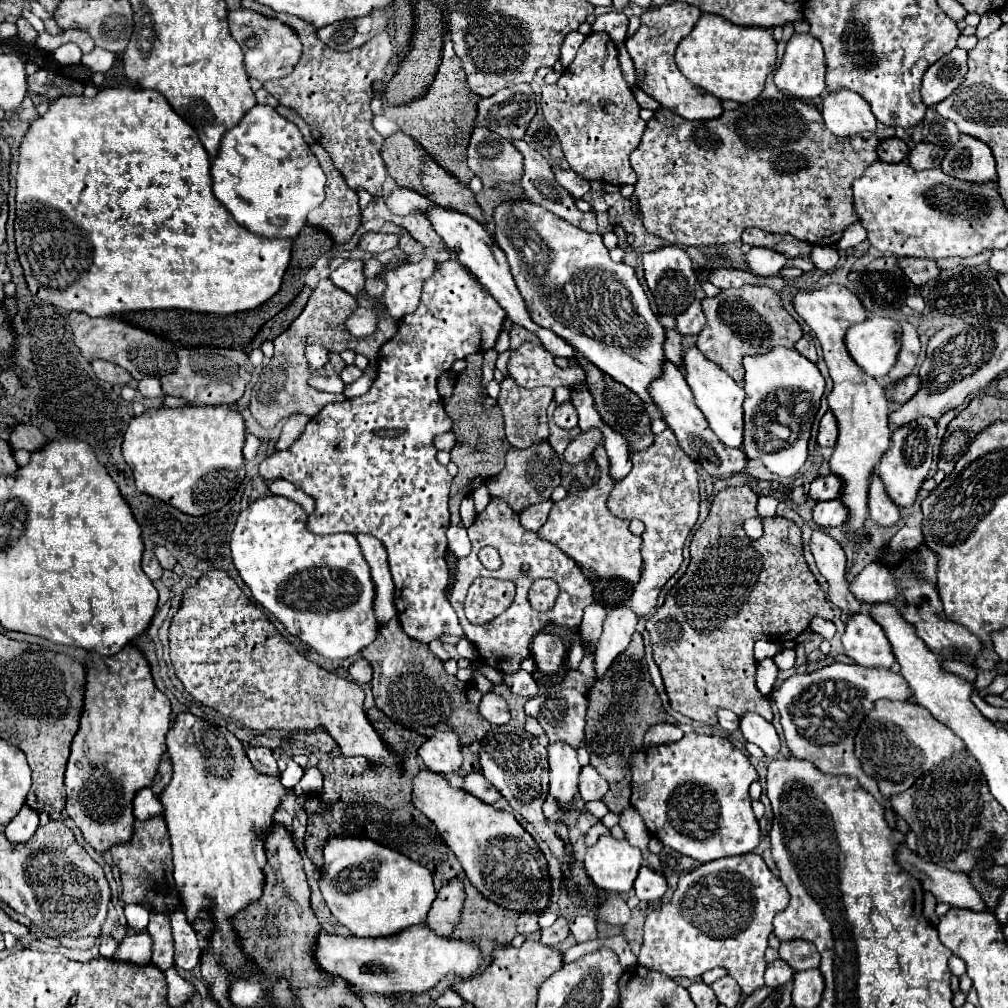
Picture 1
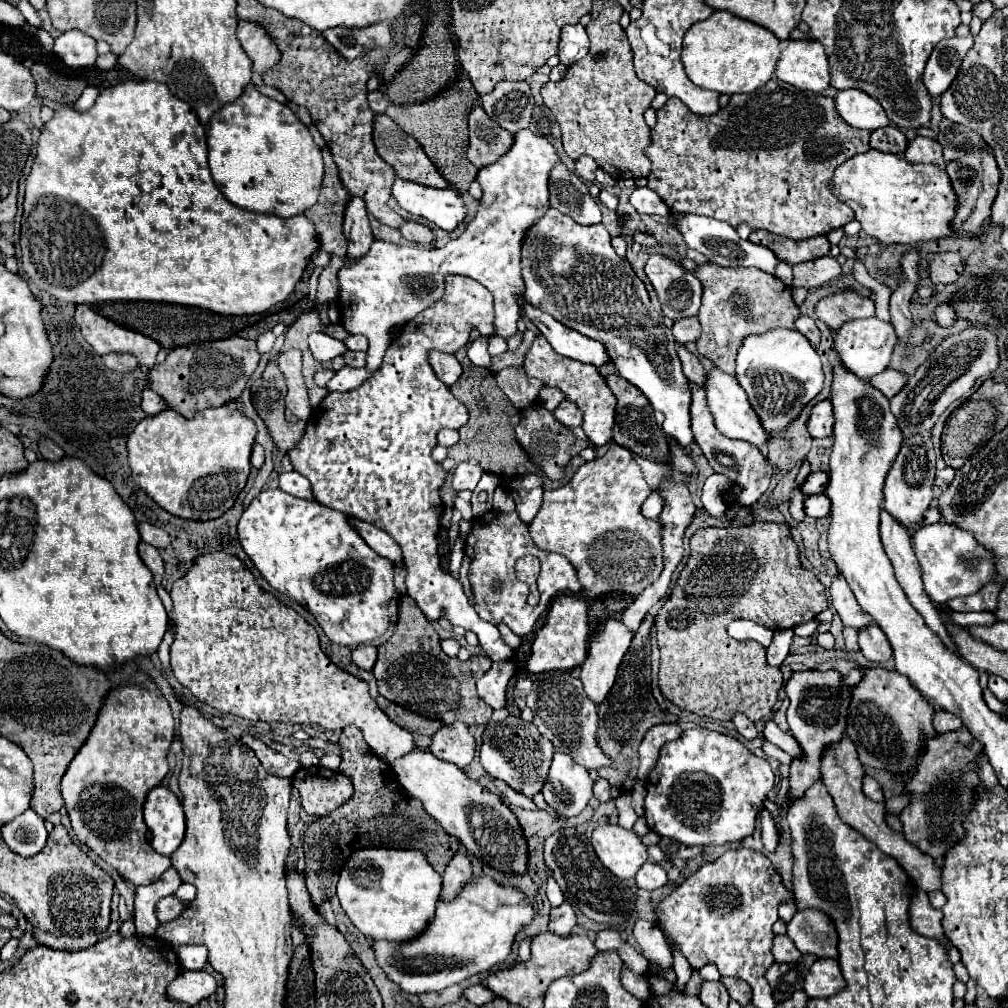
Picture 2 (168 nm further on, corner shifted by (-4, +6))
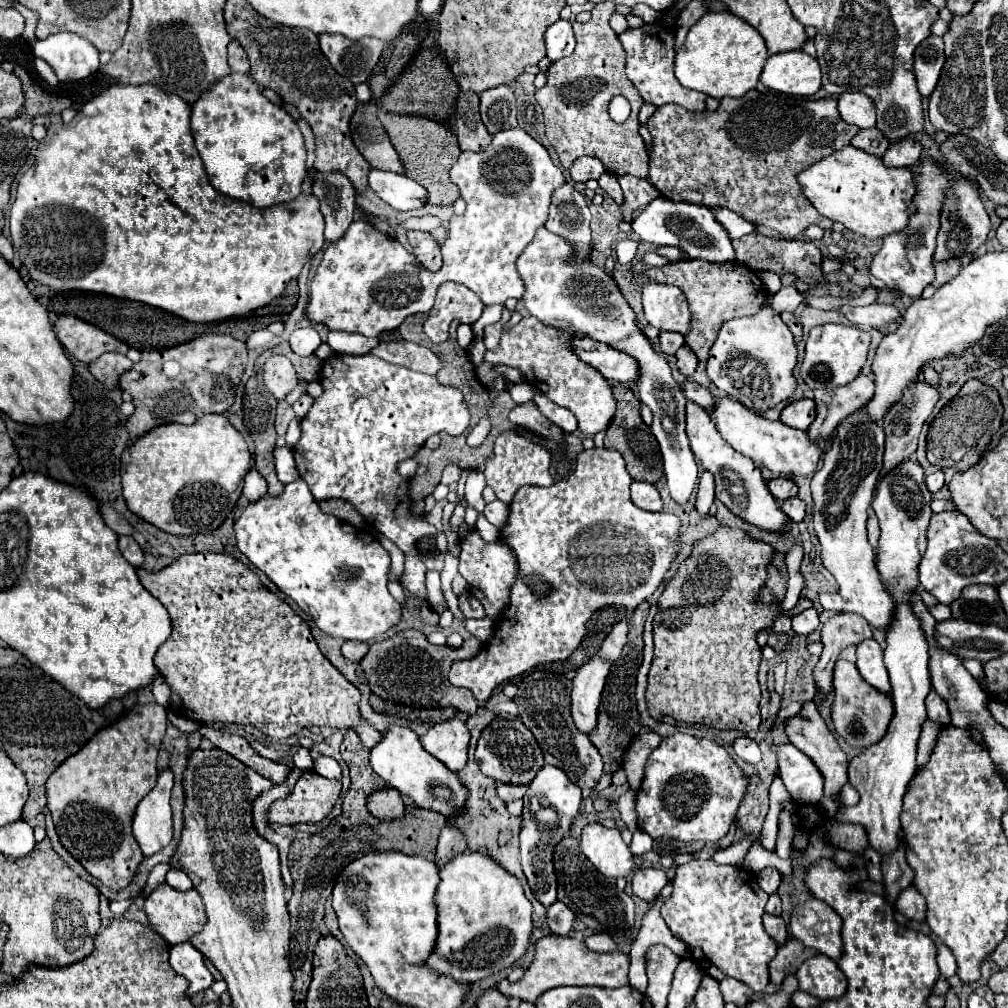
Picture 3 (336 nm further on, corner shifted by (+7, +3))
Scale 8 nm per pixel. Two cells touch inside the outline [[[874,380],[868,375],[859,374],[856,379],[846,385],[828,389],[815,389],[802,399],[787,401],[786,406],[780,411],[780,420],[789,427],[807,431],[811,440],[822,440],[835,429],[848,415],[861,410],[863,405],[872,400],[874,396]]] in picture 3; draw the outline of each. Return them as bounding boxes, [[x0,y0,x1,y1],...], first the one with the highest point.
[[807,374,874,440],[780,395,816,431]]

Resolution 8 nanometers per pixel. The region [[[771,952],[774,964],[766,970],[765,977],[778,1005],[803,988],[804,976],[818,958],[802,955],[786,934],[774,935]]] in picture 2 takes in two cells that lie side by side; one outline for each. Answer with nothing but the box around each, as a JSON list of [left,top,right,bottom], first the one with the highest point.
[[771,934,802,964],[765,955,818,1005]]

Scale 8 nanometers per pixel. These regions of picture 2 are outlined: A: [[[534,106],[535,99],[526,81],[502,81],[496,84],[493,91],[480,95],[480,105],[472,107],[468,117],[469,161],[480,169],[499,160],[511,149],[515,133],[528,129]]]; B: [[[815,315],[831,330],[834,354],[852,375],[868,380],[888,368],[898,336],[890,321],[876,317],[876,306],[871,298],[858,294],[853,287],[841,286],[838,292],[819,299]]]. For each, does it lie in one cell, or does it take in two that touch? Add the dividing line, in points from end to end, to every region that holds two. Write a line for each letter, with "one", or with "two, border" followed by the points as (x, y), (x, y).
A: two, border (480, 105), (491, 119), (514, 135)
B: two, border (875, 315), (849, 319), (834, 335)

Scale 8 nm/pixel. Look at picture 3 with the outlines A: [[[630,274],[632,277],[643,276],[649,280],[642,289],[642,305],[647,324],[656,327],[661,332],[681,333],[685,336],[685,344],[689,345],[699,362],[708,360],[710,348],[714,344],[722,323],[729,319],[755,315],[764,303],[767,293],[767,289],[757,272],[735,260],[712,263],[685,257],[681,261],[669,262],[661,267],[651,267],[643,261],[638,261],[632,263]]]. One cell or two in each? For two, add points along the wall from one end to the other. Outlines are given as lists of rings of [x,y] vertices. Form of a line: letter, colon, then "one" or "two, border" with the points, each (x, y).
A: two, border (649, 281), (675, 285), (683, 294), (690, 313), (690, 327), (684, 335)

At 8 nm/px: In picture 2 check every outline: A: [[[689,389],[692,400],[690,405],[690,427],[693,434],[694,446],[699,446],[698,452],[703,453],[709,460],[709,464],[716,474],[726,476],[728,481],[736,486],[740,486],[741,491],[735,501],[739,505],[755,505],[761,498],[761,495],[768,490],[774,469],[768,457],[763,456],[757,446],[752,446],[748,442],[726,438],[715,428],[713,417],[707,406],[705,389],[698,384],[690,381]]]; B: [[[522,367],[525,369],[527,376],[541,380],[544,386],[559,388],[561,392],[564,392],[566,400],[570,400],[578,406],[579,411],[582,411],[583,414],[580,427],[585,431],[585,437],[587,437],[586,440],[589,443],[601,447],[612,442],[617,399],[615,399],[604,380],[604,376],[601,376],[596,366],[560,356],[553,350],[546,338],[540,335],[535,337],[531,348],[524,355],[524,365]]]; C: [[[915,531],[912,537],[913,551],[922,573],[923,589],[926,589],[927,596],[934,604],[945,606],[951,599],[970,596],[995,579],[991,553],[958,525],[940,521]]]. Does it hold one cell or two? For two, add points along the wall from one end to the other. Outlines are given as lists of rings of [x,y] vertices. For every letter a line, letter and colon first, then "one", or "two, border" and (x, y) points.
A: one
B: one
C: one

